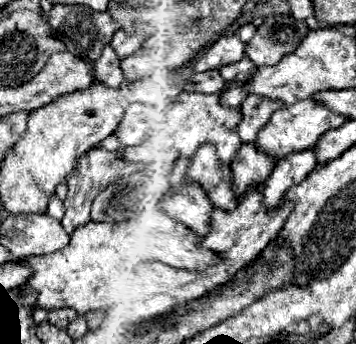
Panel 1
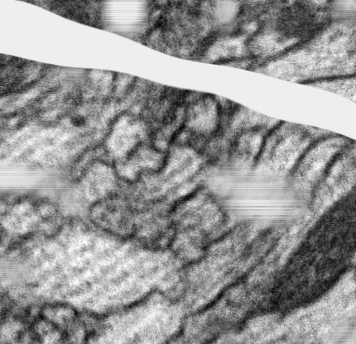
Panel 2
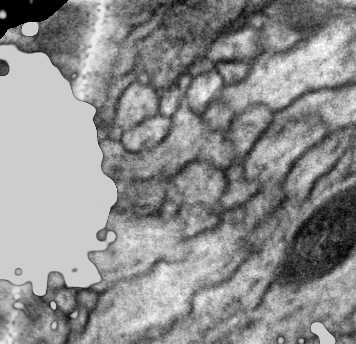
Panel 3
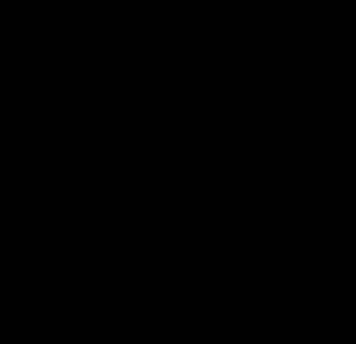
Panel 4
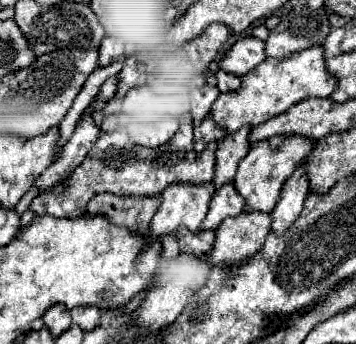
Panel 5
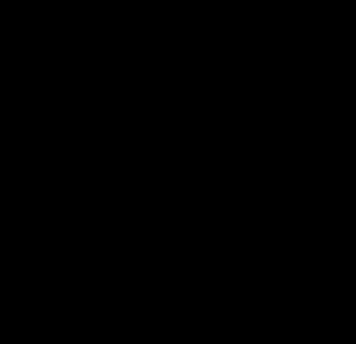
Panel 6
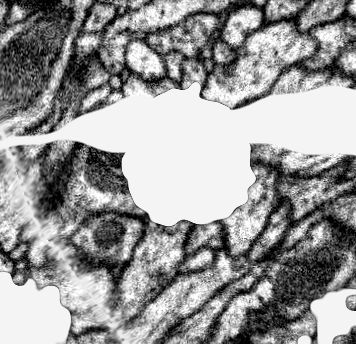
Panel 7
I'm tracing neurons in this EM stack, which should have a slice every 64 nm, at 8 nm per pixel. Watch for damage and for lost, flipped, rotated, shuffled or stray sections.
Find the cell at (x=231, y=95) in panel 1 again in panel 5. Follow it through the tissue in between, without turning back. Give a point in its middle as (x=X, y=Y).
(x=207, y=132)

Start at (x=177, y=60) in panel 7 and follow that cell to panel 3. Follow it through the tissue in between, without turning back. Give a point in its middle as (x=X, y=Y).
(x=169, y=103)

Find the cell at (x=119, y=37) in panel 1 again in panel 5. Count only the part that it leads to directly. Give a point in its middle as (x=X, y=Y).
(x=112, y=47)

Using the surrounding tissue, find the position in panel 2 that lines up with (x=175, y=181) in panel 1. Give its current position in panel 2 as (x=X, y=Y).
(x=177, y=219)

